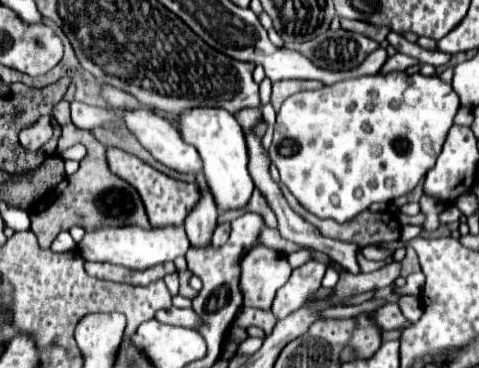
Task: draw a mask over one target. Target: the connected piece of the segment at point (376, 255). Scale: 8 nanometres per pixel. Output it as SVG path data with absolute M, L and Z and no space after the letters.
M376 245L362 247L360 251L362 251L362 255L364 255L366 259L370 259L370 261L382 261L382 259L386 259L386 257L390 255L390 253L382 253L382 249L378 249Z

